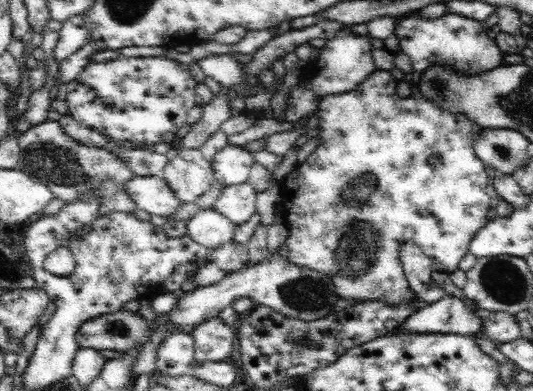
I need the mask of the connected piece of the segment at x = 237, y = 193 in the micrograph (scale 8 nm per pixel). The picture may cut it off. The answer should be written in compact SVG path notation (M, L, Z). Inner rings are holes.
M247 181L239 185L223 187L218 192L218 197L213 209L228 217L234 224L244 224L256 211L256 193Z

